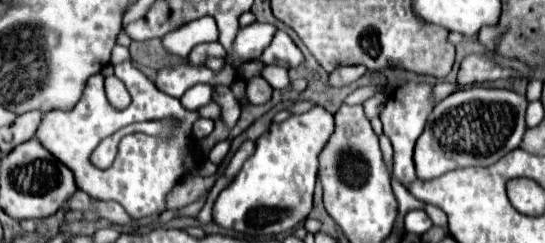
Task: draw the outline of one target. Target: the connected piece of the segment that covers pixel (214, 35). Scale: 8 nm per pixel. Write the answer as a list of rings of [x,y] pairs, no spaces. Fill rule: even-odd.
[[[202,17],[182,25],[180,29],[174,29],[166,37],[162,37],[162,43],[170,53],[188,57],[194,45],[216,41],[216,39],[218,39],[218,29],[214,17]]]

